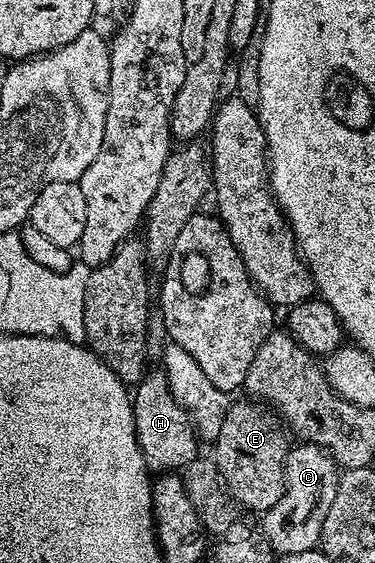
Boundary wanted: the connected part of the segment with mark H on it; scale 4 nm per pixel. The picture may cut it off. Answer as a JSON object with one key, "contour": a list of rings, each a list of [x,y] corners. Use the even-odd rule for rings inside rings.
{"contour":[[[156,367],[153,373],[152,370],[145,372],[135,389],[132,397],[134,427],[138,447],[142,451],[142,459],[146,463],[149,474],[159,475],[183,470],[185,465],[196,460],[198,456],[198,450],[196,450],[198,438],[184,408],[177,403],[174,395],[170,395],[168,379],[163,368]]]}

